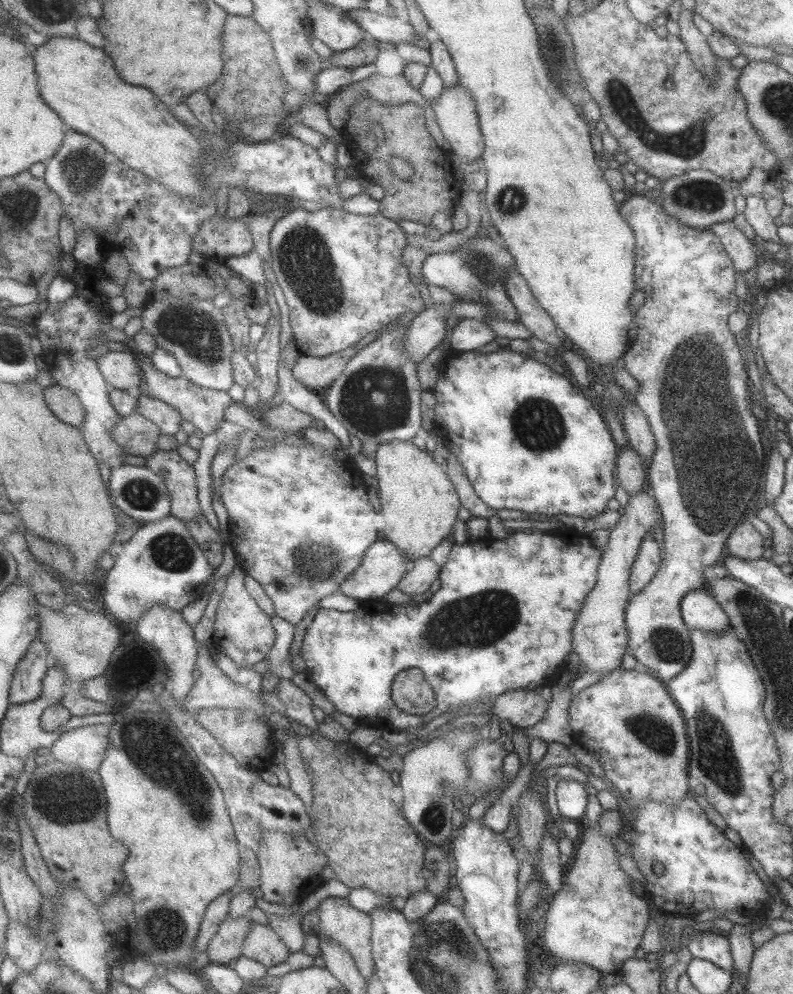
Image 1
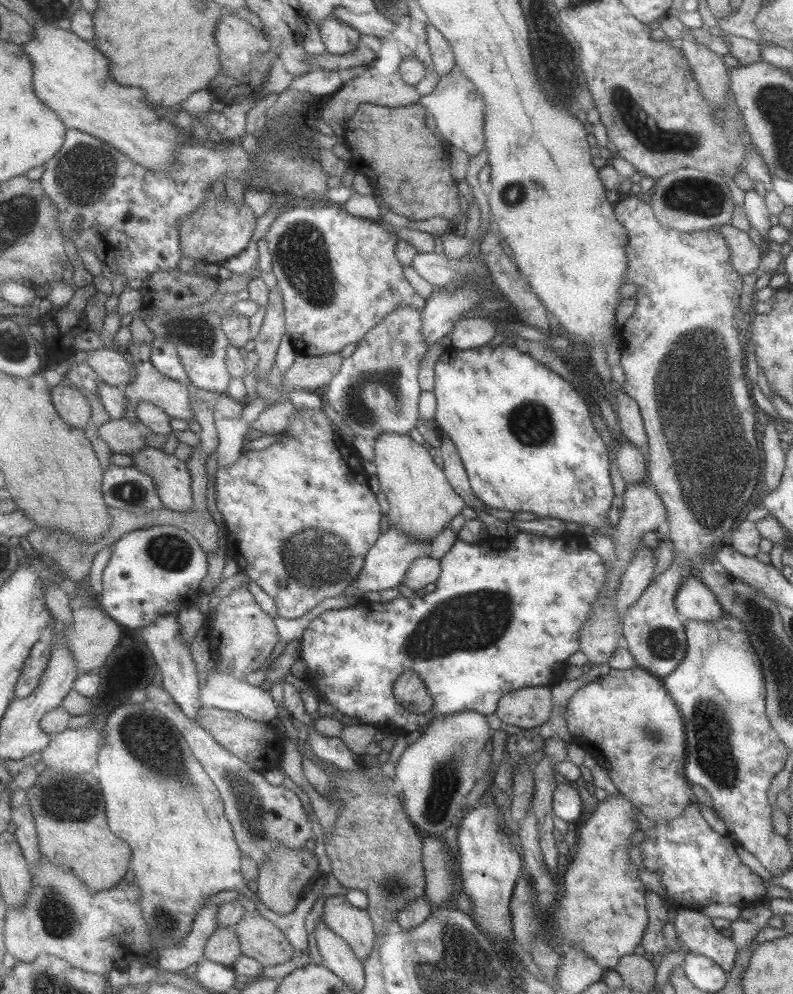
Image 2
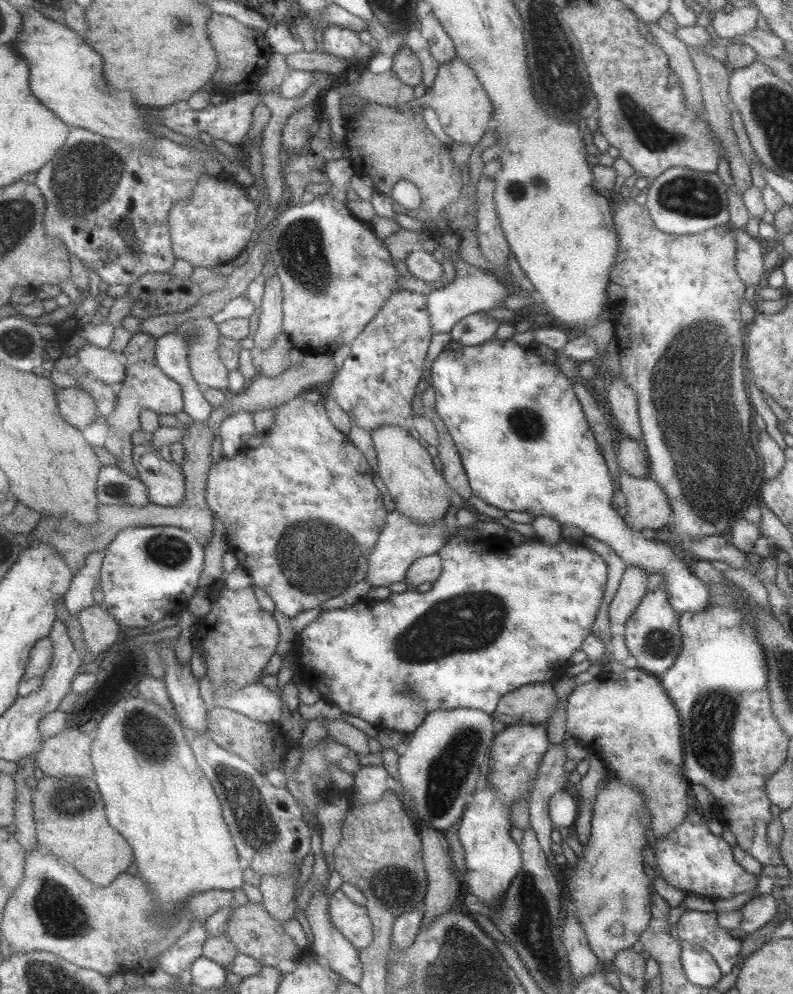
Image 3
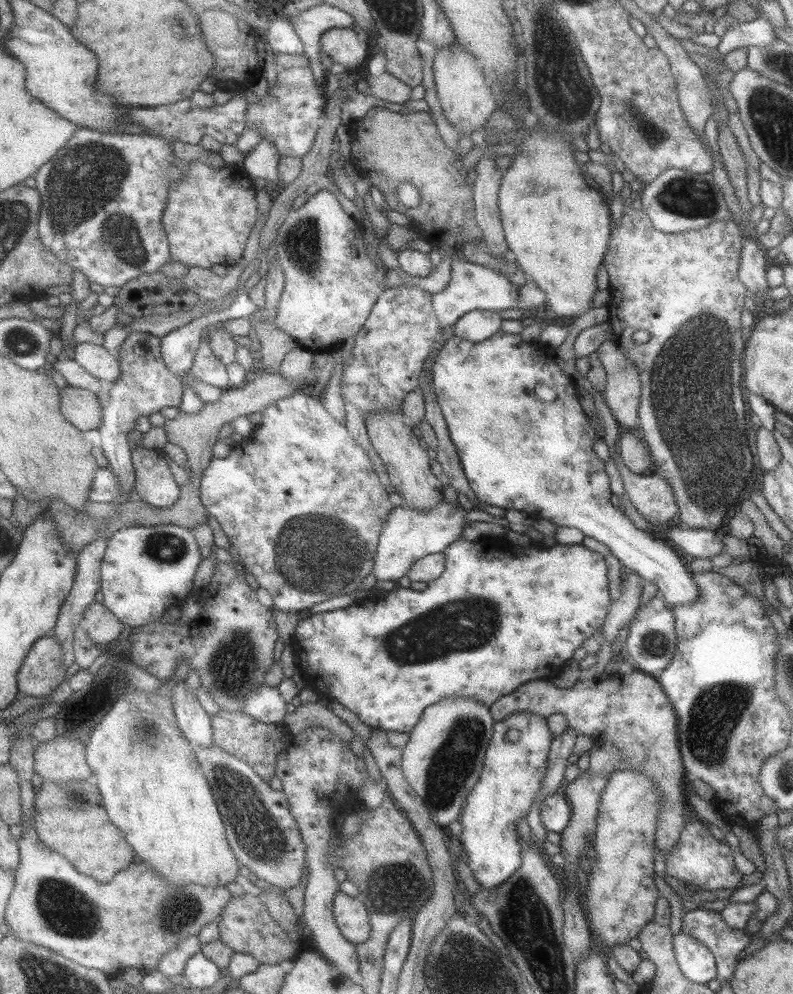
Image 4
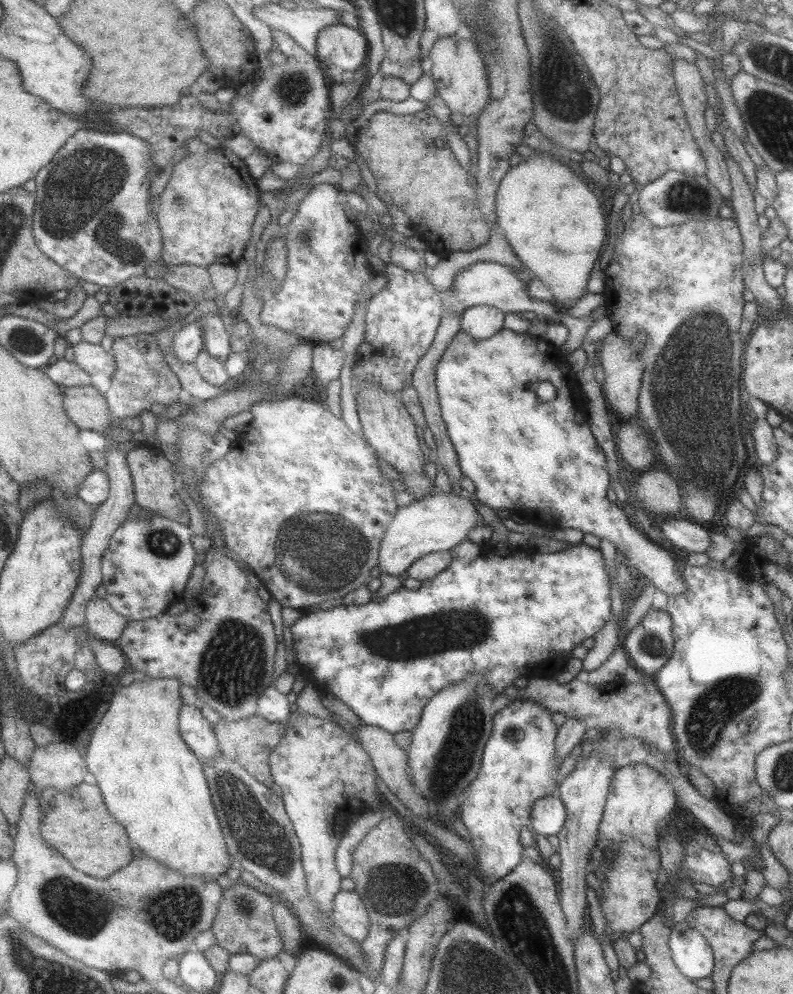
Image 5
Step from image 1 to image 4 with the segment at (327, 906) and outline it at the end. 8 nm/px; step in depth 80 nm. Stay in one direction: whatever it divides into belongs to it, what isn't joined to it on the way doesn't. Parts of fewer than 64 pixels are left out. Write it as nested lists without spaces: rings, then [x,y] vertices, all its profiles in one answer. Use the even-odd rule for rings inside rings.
[[[337,891],[332,900],[334,921],[343,938],[357,945],[369,938],[368,914],[360,897]]]

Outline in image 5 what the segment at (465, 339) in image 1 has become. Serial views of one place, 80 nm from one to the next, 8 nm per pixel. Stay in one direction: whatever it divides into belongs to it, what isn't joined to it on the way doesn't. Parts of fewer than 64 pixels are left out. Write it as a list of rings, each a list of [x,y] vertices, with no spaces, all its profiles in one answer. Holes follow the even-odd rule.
[[[473,305],[462,310],[459,330],[475,340],[485,340],[503,329],[505,315],[494,306]]]

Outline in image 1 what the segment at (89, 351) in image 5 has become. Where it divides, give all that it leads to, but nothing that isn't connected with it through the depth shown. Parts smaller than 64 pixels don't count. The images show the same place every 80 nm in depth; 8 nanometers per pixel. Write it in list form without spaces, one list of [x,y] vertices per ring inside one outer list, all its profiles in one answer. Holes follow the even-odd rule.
[[[107,352],[97,358],[97,369],[108,386],[133,392],[142,384],[142,373],[136,355],[127,352]]]

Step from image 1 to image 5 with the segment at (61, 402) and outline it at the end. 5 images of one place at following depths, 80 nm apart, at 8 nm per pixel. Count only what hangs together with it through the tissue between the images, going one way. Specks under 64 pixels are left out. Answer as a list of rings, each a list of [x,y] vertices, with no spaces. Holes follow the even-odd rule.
[[[93,386],[66,387],[62,408],[78,429],[103,432],[110,426],[110,413],[105,398]]]

